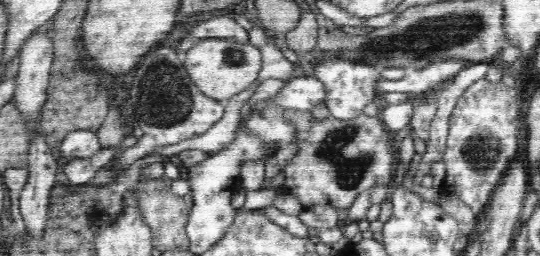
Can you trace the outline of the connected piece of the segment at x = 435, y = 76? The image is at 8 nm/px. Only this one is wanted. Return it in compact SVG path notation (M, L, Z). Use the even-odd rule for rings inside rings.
M451 58L451 60L437 60L435 64L429 64L428 68L422 70L410 70L400 80L387 80L380 77L374 93L387 94L387 92L415 92L418 96L424 95L429 89L447 84L459 71L470 63L462 58Z

